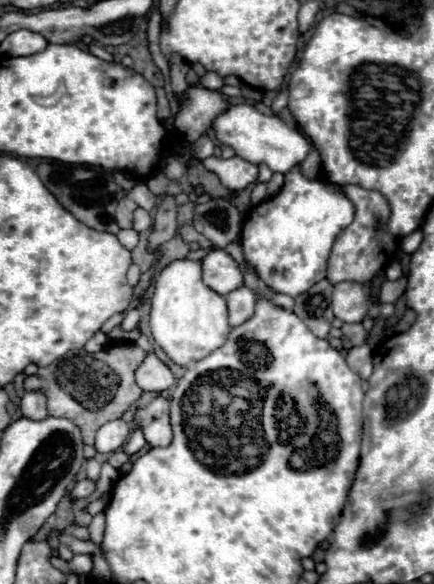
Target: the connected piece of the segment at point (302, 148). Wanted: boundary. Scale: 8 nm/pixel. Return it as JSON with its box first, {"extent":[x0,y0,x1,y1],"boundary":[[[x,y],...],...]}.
{"extent":[212,103,312,173],"boundary":[[[236,103],[236,105],[228,105],[214,121],[212,121],[212,131],[214,137],[234,149],[234,153],[250,163],[266,163],[272,171],[278,173],[286,173],[290,171],[296,163],[302,163],[304,157],[308,155],[308,151],[312,149],[312,145],[308,143],[308,139],[298,131],[298,129],[290,129],[280,117],[276,115],[264,115],[260,111],[256,111],[252,105],[248,103]]]}

